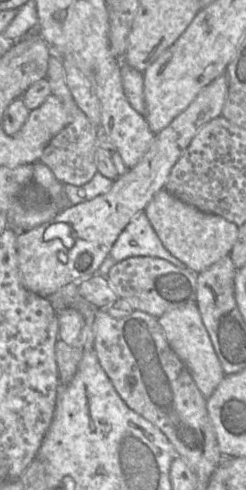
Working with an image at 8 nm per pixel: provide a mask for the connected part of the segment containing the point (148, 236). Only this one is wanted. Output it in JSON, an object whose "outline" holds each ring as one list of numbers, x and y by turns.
{"outline":[[140,211,134,215,118,236,109,255,117,263,129,257,150,256,165,259,178,268,188,269,182,261,174,257,163,246,145,211]]}

